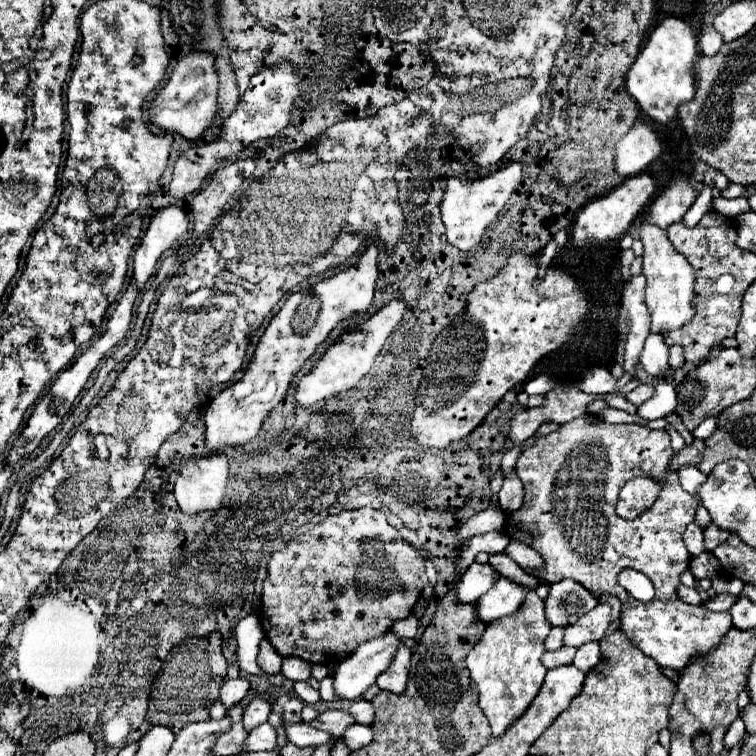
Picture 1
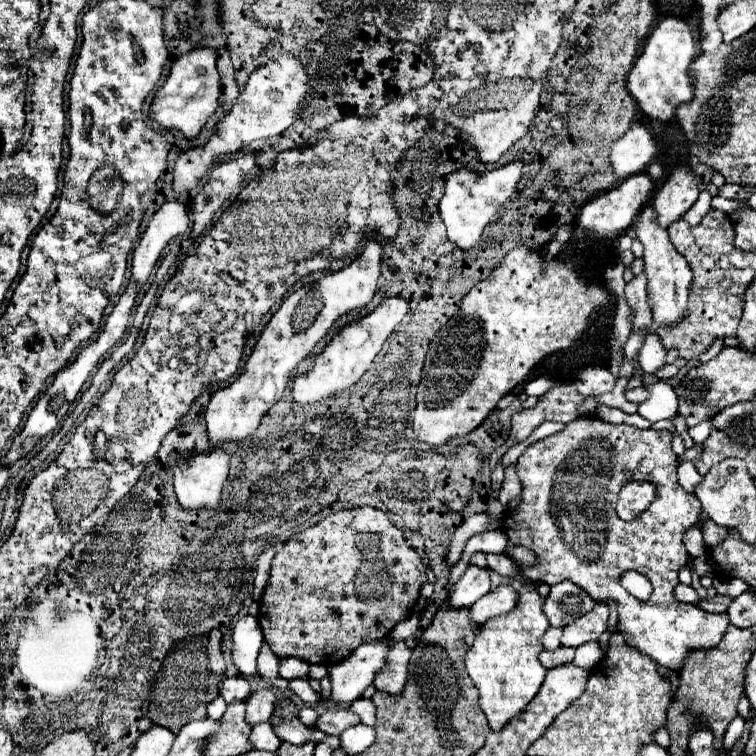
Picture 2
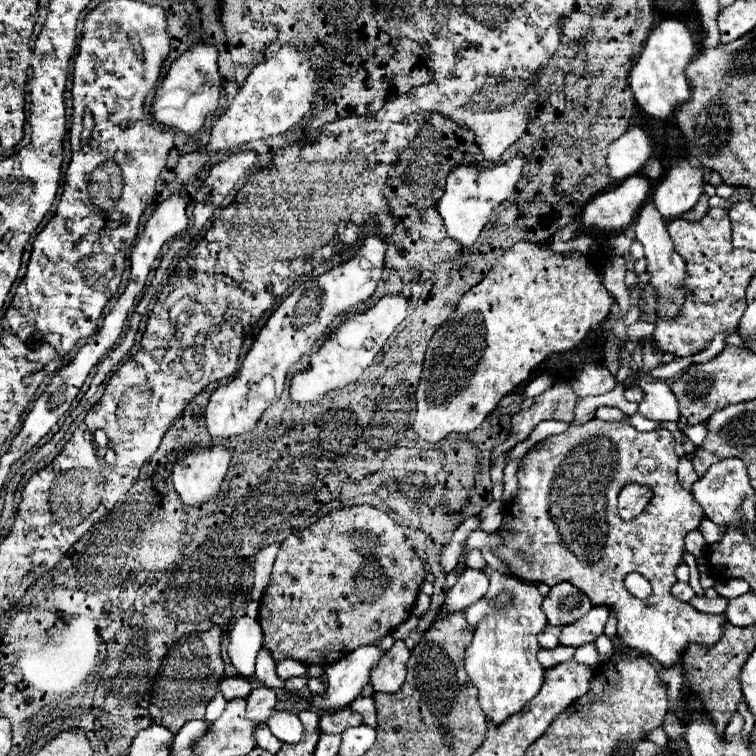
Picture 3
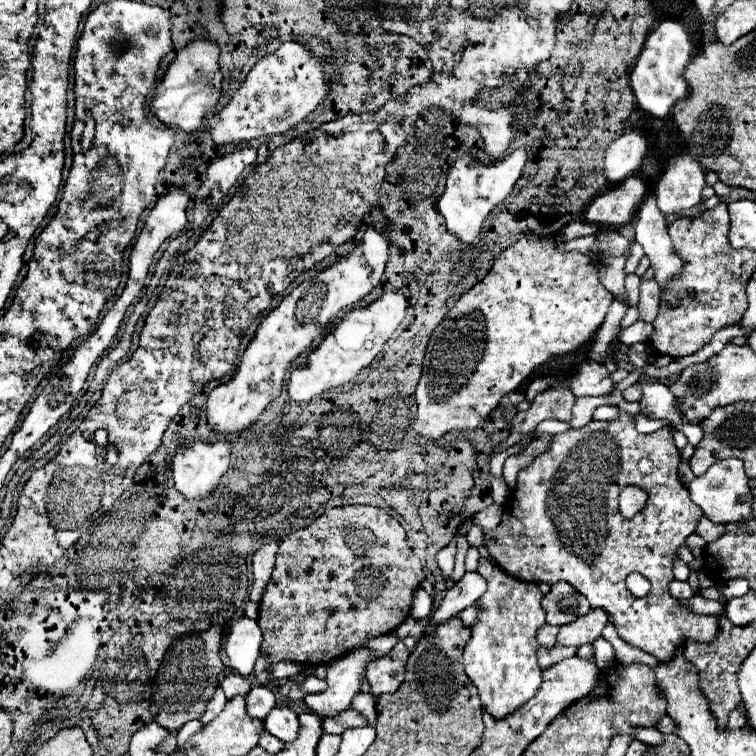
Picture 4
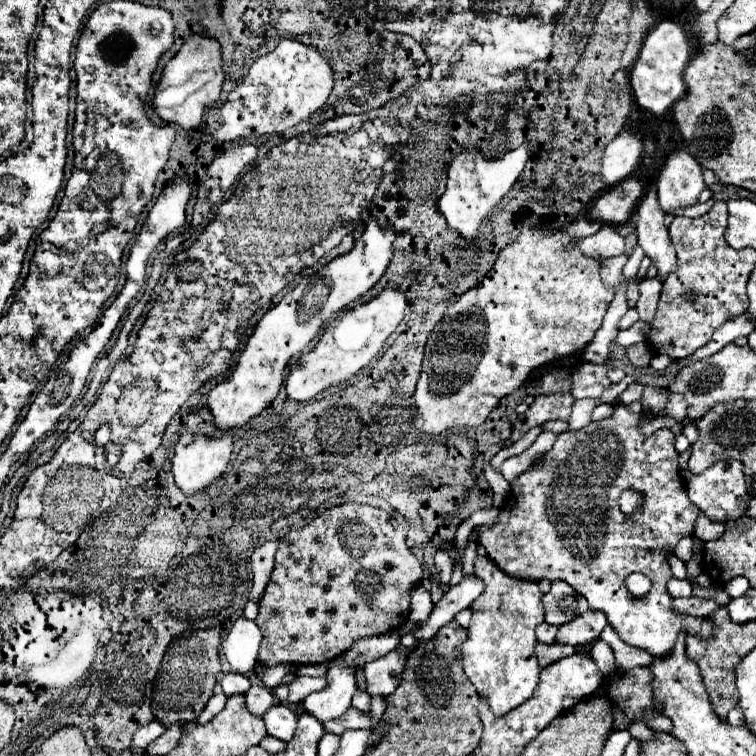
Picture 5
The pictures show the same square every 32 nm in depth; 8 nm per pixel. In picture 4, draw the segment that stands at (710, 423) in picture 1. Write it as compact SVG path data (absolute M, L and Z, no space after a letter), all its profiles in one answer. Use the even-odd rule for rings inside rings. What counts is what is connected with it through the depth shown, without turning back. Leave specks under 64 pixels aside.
M682 424L680 430L686 434L686 438L688 438L688 442L690 442L692 446L696 446L696 444L702 440L702 426L700 426L700 424L696 424L696 426L692 426L692 424Z

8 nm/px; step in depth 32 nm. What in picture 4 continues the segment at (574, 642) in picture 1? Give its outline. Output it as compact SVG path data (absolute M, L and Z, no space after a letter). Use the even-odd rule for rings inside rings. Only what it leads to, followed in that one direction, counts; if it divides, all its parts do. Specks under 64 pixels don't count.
M594 608L576 622L562 626L558 634L558 644L574 646L574 648L582 644L592 644L602 634L606 622L608 622L608 614L602 608Z

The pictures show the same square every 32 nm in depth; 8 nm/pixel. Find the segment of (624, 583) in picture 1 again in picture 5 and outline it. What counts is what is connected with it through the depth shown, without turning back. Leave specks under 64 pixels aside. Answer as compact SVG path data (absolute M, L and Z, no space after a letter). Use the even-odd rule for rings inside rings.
M630 574L626 578L626 586L634 596L644 596L650 590L650 580L644 574Z

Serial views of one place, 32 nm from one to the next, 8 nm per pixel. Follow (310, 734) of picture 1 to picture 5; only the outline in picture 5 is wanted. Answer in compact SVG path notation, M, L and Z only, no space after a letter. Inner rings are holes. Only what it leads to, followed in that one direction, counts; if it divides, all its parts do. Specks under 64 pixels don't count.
M272 706L262 720L266 724L266 732L282 742L290 742L296 734L296 714L288 706Z

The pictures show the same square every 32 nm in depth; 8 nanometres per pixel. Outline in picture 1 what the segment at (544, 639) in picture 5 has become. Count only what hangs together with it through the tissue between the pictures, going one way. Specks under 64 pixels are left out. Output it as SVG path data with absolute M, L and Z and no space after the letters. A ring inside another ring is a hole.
M562 626L560 628L552 628L550 634L548 634L548 638L544 640L546 650L558 650L558 648L562 648L564 646L562 644L562 636L564 636L564 628Z

